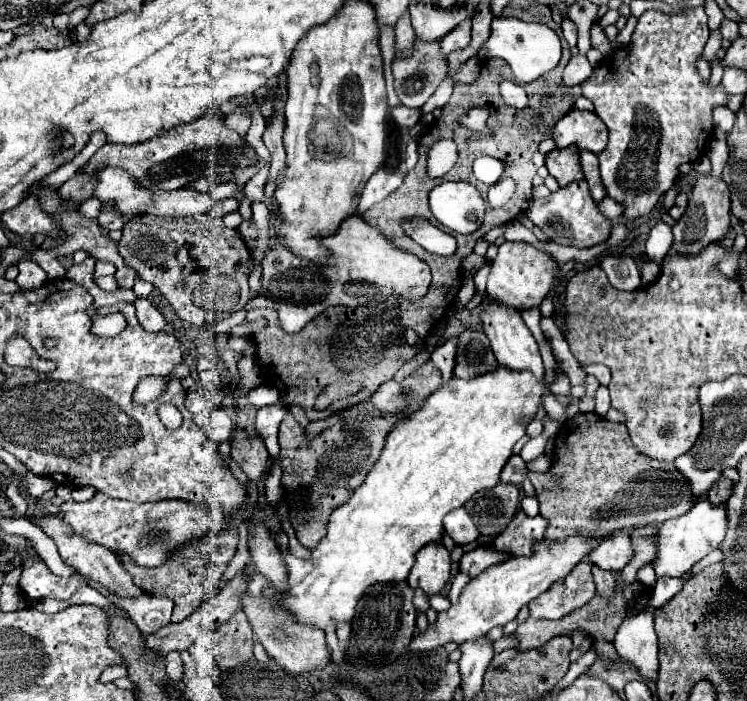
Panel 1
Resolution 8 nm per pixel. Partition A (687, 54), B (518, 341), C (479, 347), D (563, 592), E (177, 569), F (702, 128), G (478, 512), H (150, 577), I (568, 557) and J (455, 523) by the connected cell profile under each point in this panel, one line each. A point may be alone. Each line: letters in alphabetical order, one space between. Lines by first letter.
A F
B
C
D
E H
G
I
J

